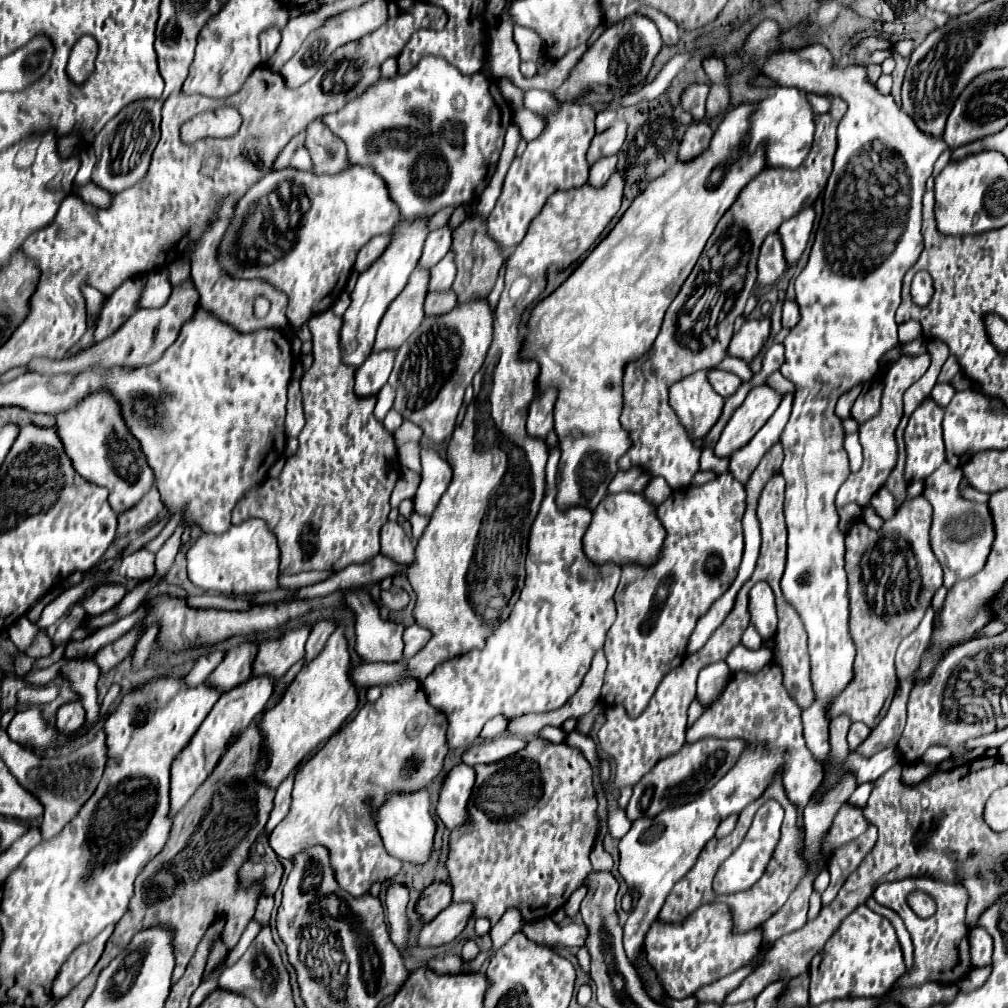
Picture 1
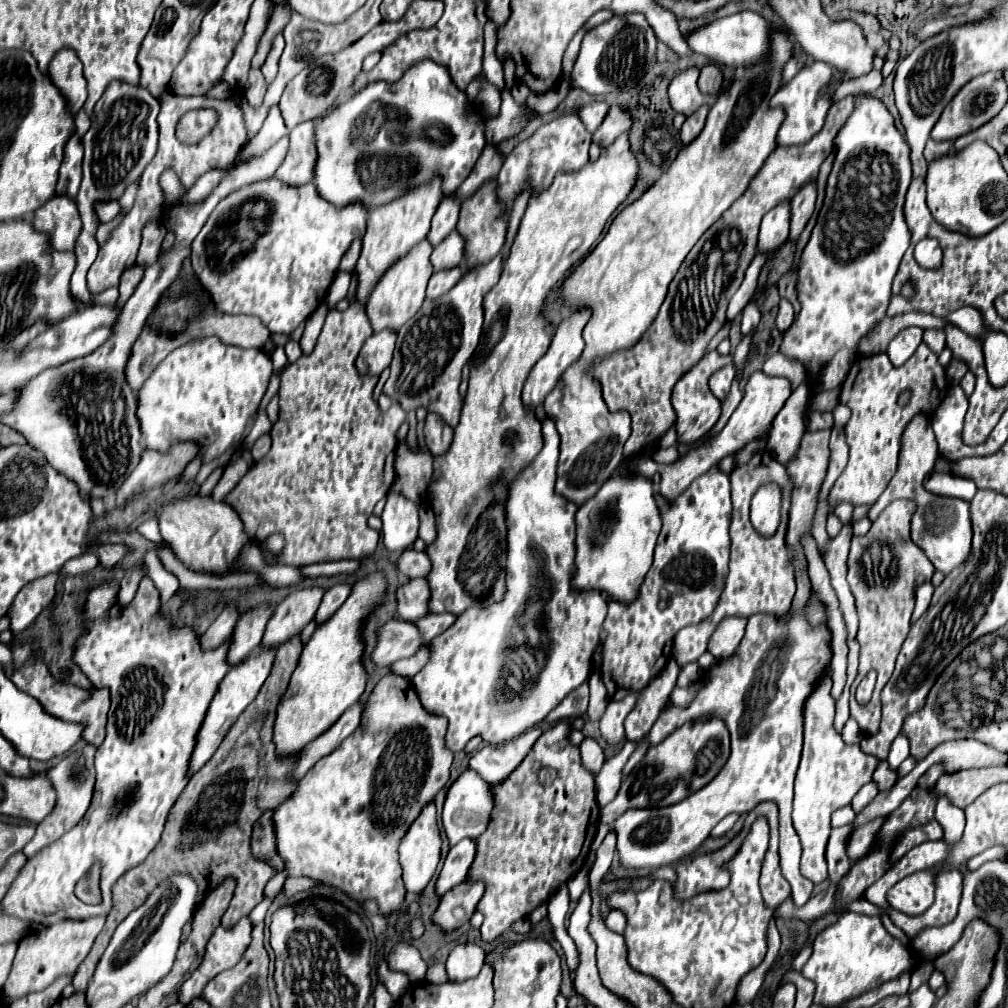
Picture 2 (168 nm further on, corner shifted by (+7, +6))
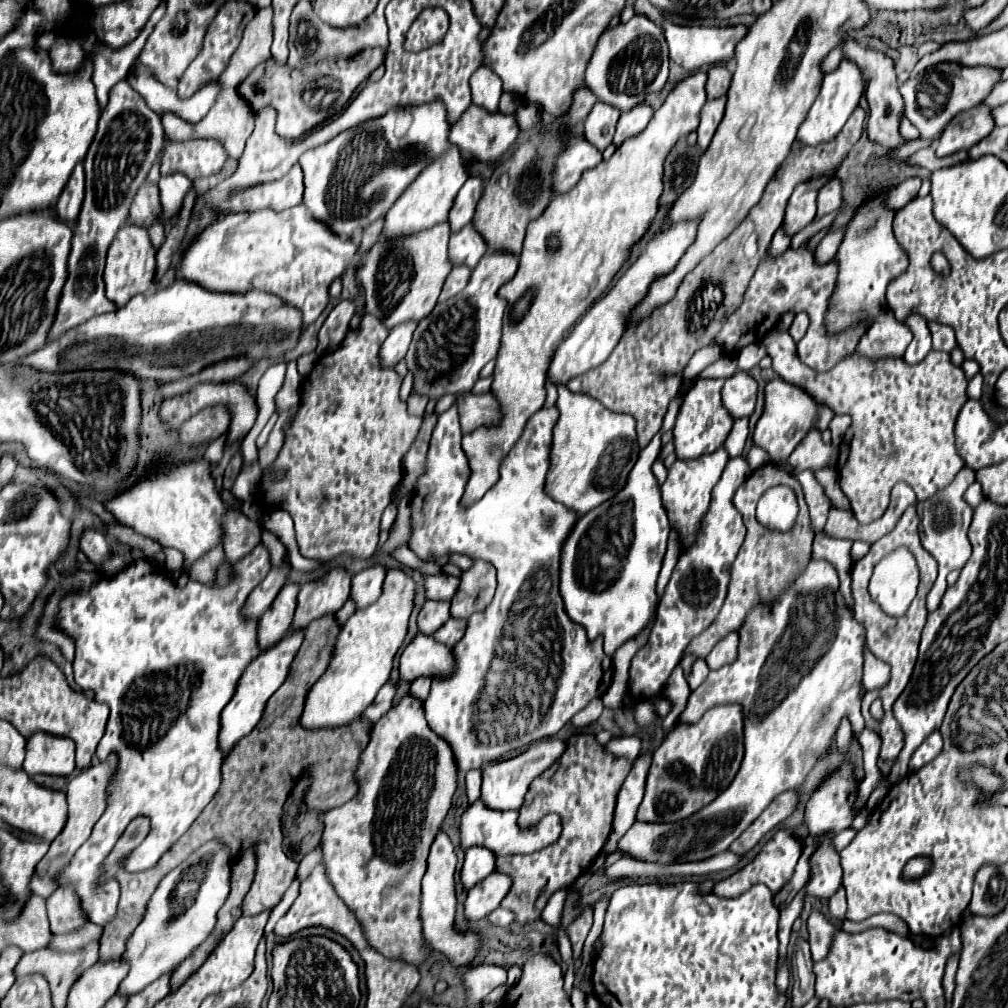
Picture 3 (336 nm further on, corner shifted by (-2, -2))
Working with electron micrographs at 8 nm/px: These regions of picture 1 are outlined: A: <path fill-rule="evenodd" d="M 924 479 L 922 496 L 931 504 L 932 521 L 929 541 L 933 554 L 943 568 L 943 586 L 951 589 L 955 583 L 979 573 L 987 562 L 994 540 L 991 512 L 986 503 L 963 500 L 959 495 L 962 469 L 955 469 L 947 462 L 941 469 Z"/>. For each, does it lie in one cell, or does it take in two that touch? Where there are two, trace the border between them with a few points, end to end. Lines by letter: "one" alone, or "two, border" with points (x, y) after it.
A: one

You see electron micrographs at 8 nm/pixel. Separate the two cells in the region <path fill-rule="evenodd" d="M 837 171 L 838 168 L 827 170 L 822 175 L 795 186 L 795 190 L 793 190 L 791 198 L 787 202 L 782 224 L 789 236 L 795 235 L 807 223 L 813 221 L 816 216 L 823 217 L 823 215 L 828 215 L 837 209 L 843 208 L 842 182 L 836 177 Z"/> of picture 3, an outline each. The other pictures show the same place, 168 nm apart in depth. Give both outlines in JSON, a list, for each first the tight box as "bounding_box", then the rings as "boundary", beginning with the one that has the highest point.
[{"bounding_box":[782,168,838,236],"boundary":[[[838,168],[827,170],[822,175],[795,186],[795,190],[787,202],[782,224],[789,236],[795,235],[797,231],[815,219],[819,191],[836,176],[837,171]]]},{"bounding_box":[817,176,843,217],"boundary":[[[836,176],[821,188],[817,197],[817,217],[843,208],[842,182]]]}]

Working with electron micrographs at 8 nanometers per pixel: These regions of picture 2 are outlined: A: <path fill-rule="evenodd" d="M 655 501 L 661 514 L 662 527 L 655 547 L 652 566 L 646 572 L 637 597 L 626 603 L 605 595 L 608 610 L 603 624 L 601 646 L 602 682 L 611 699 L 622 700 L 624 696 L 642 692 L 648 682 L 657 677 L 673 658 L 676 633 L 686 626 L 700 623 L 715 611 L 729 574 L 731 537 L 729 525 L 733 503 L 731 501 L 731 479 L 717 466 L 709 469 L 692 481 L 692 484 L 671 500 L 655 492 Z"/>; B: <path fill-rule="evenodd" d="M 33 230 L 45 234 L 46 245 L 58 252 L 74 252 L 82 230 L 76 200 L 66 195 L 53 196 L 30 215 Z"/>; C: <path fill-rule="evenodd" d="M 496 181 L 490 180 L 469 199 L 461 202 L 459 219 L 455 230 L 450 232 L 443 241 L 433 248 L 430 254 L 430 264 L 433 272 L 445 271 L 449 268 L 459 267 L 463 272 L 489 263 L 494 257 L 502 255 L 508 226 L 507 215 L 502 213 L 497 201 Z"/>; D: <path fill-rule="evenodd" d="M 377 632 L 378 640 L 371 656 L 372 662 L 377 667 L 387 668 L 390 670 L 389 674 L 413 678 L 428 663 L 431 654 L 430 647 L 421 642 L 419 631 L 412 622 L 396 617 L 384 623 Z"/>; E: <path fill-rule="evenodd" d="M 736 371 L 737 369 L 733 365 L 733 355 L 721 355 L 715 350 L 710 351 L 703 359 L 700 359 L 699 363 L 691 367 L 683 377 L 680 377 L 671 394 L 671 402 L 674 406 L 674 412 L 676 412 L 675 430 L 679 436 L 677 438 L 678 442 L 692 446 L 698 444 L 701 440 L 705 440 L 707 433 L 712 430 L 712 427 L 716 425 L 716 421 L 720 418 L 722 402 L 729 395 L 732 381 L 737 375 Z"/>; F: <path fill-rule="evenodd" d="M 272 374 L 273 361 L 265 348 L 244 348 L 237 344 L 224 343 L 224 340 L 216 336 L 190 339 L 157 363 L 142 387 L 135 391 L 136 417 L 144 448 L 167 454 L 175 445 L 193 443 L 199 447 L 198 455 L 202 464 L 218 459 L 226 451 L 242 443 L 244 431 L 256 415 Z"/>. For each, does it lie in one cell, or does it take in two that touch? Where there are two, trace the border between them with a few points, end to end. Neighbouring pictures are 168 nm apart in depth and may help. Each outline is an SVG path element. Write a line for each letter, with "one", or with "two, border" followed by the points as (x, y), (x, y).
A: one
B: one
C: two, border (455, 229), (464, 241), (460, 265)
D: two, border (422, 643), (413, 654), (396, 660), (386, 667)
E: two, border (732, 364), (729, 363), (718, 368), (708, 378), (709, 390), (721, 402)
F: one

